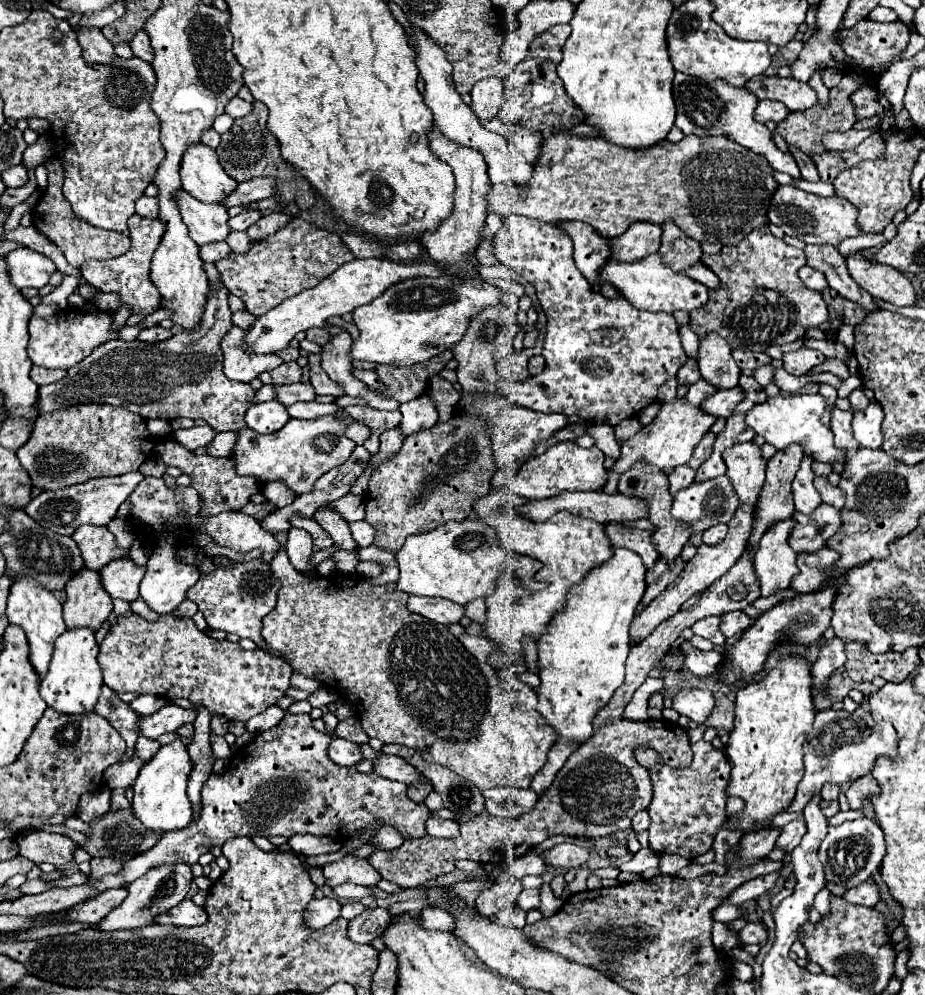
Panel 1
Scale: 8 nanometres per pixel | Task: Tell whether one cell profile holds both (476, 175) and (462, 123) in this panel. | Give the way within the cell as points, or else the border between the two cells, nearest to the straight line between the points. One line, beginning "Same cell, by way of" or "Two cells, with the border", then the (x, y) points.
Two cells, with the border (433, 127), (445, 136), (446, 139), (451, 140), (451, 142), (481, 152), (487, 163), (487, 172), (492, 184)

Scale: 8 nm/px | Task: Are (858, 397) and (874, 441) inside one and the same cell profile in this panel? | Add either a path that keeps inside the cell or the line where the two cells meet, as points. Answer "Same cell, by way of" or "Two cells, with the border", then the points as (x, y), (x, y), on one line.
Two cells, with the border (852, 410), (865, 409), (870, 404), (871, 398)

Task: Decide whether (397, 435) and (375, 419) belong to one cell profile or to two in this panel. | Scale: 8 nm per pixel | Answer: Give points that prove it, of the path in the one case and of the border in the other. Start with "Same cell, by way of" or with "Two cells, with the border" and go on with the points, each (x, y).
Two cells, with the border (371, 458), (375, 454), (377, 454), (377, 452), (379, 452), (379, 438), (381, 437), (381, 434), (385, 432), (385, 430), (396, 428), (399, 425)

